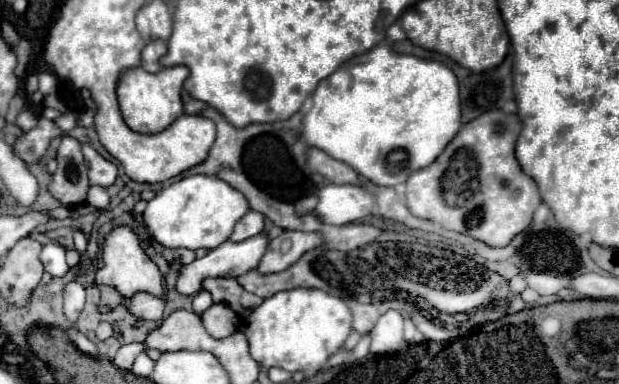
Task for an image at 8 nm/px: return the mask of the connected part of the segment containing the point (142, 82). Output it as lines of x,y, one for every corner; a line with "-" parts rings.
140,66
128,68
120,74
118,84
116,84
116,96
118,96
118,106
122,112
124,122
140,132
140,134
154,134
158,130
164,130
182,114
182,84
188,78
188,68
186,66
170,66
162,68
160,72
146,72

